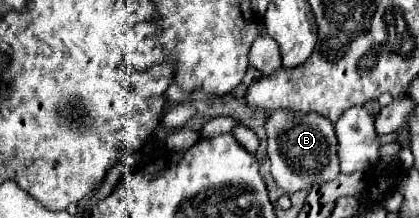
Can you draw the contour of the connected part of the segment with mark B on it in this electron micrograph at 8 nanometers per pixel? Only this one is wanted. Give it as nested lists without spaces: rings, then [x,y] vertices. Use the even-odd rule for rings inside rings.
[[[274,111],[266,119],[266,133],[272,177],[286,193],[294,193],[298,191],[298,187],[310,189],[314,183],[332,181],[340,175],[334,125],[326,117],[316,113],[300,115],[292,111]]]

